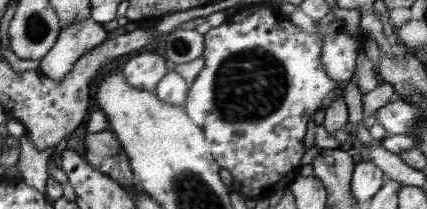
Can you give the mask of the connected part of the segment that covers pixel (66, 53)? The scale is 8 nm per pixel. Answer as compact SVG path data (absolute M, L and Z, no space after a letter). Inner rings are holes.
M92 17L64 25L50 52L40 60L39 70L52 80L62 80L84 53L108 39L108 33Z

